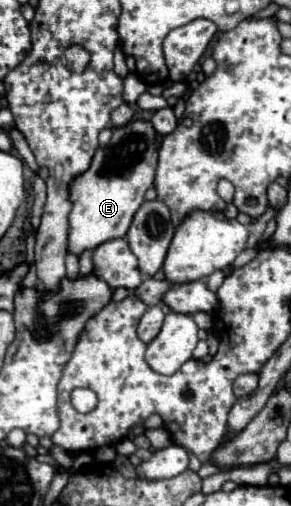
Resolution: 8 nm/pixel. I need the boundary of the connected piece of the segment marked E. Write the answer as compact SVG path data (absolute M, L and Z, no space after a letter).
M137 119L115 127L109 145L99 147L89 169L69 183L69 201L73 203L69 213L69 253L79 257L83 251L93 251L105 241L127 235L133 215L145 201L145 191L153 185L161 139L149 121Z

